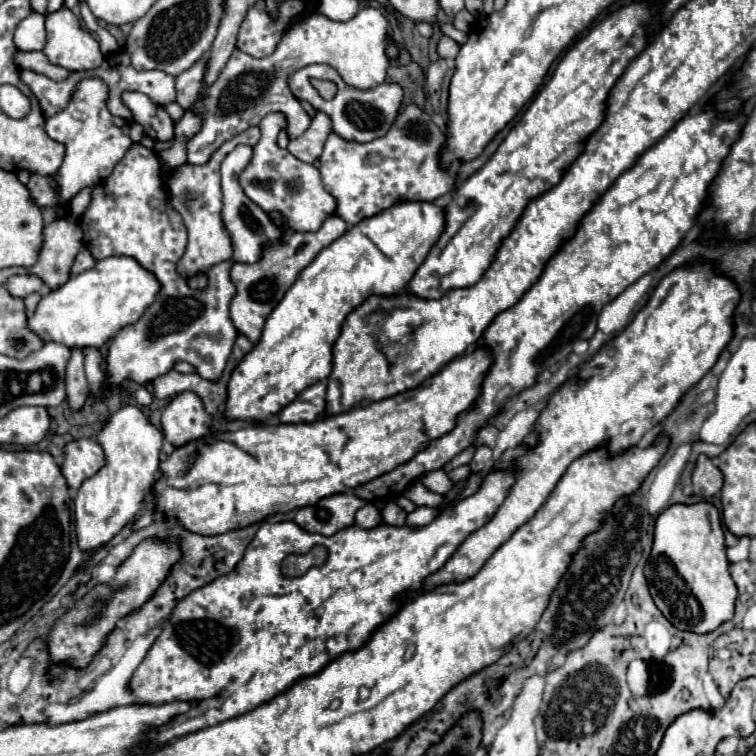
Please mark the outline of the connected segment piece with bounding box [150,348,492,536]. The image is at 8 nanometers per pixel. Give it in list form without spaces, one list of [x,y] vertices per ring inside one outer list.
[[[474,348],[474,352],[448,362],[440,372],[424,380],[420,386],[394,394],[390,398],[352,408],[344,414],[320,418],[312,424],[278,422],[276,426],[252,426],[244,430],[244,438],[256,442],[254,452],[248,446],[240,448],[234,442],[206,438],[192,440],[180,448],[174,448],[174,452],[164,462],[160,462],[160,476],[150,488],[150,502],[154,506],[154,512],[166,518],[174,516],[182,528],[194,534],[216,536],[262,522],[274,514],[288,514],[296,508],[316,504],[318,500],[332,494],[350,492],[356,486],[366,484],[376,476],[408,462],[430,440],[450,432],[456,424],[456,416],[468,410],[480,394],[480,382],[490,362],[492,358],[486,348]]]

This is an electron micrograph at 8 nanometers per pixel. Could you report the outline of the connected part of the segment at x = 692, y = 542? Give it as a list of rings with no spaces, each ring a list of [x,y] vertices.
[[[712,502],[674,504],[660,512],[654,524],[654,544],[644,574],[654,604],[678,630],[704,634],[734,616],[738,592],[728,566],[724,532]]]

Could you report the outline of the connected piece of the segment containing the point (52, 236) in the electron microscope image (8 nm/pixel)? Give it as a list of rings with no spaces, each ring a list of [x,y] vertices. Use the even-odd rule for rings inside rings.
[[[70,216],[58,218],[58,220],[44,226],[44,246],[42,246],[38,262],[28,270],[20,268],[16,272],[32,272],[32,274],[40,276],[46,282],[48,288],[58,288],[60,284],[64,284],[70,278],[70,266],[72,266],[80,246],[82,246],[82,230],[80,230],[78,222],[74,218],[70,218]]]

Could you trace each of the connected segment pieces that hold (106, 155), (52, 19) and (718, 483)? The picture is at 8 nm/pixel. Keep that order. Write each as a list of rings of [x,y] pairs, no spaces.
[[[84,78],[84,82],[76,84],[76,94],[72,94],[72,102],[68,102],[62,112],[46,120],[45,130],[48,136],[54,136],[66,146],[66,156],[54,176],[30,176],[26,188],[30,190],[30,198],[38,208],[66,204],[82,188],[94,186],[96,182],[104,182],[104,178],[112,174],[112,166],[116,166],[116,162],[120,162],[120,158],[124,158],[124,154],[128,152],[128,146],[132,146],[130,124],[122,118],[110,116],[106,100],[108,86],[104,86],[100,78]]]
[[[60,8],[56,14],[46,14],[46,58],[66,70],[98,68],[104,60],[98,40],[80,28],[80,20],[68,10]]]
[[[700,454],[696,460],[696,468],[692,472],[692,486],[694,494],[700,498],[712,498],[722,490],[722,472],[704,454]]]

